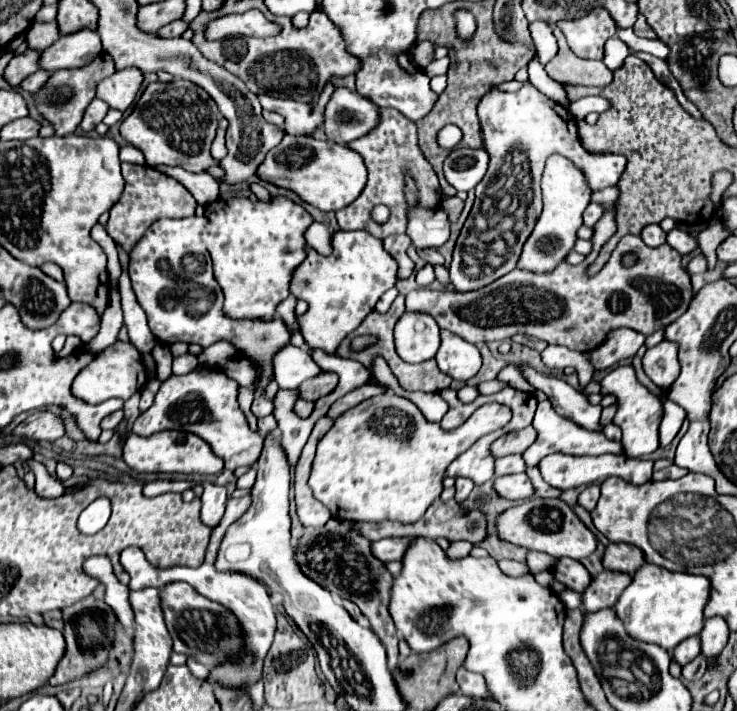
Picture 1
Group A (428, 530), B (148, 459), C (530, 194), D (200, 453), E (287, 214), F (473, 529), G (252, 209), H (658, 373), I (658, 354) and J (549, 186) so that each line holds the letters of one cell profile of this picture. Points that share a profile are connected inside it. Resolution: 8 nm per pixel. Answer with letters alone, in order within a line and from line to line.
A F
B D
C
E G
H I
J

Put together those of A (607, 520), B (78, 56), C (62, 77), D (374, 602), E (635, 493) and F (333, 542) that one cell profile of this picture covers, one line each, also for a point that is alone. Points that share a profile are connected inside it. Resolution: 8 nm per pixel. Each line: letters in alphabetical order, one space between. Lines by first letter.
A E
B
C
D F

